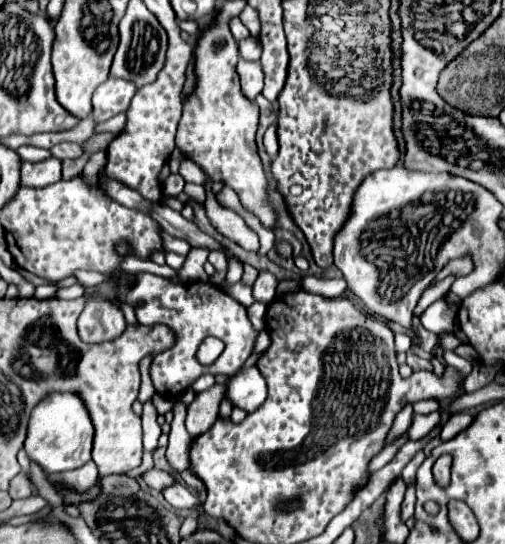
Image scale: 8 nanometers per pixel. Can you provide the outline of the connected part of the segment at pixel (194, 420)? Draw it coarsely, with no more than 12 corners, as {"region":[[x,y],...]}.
{"region":[[214,385],[188,405],[186,429],[192,437],[218,419],[226,393]]}

